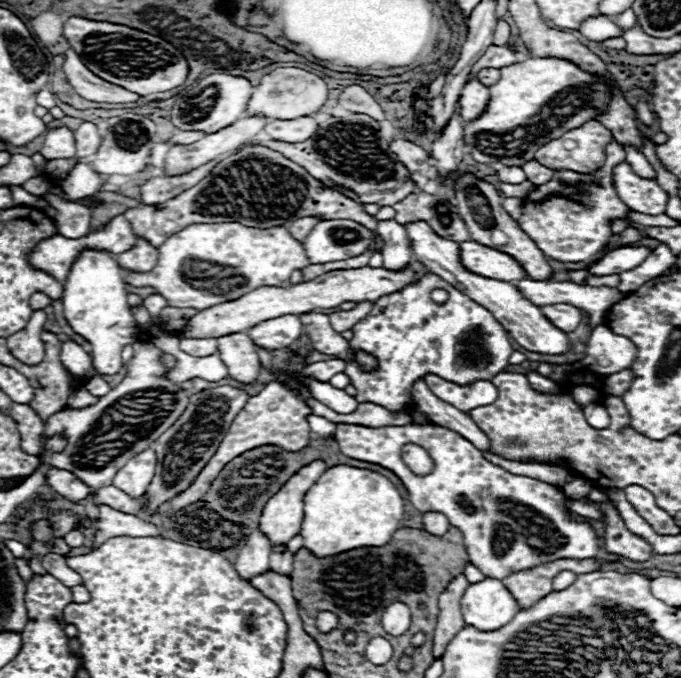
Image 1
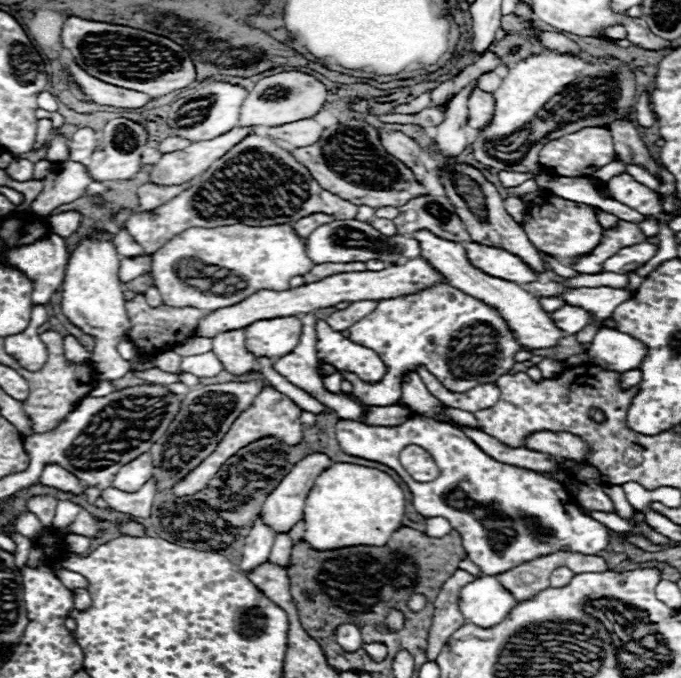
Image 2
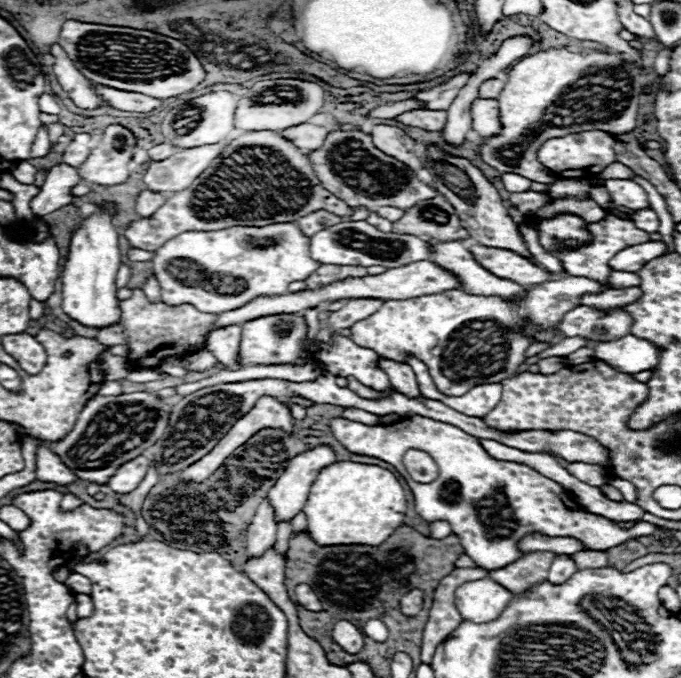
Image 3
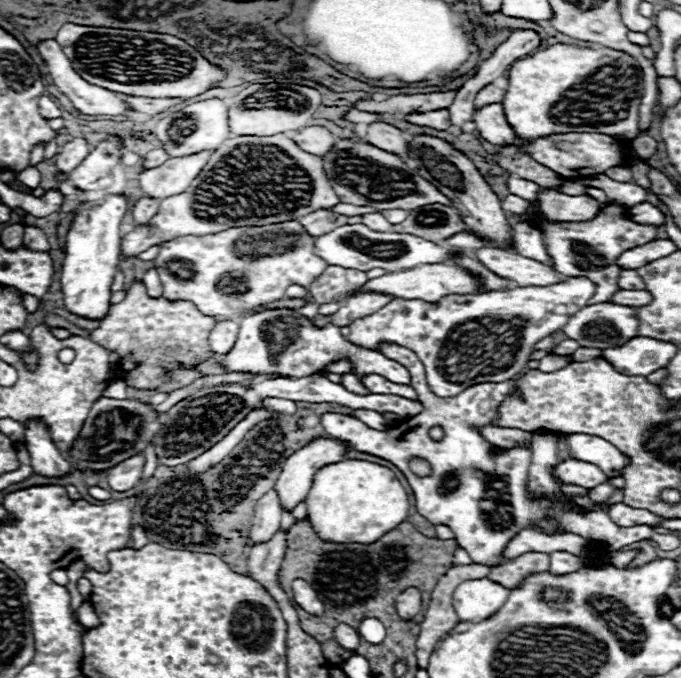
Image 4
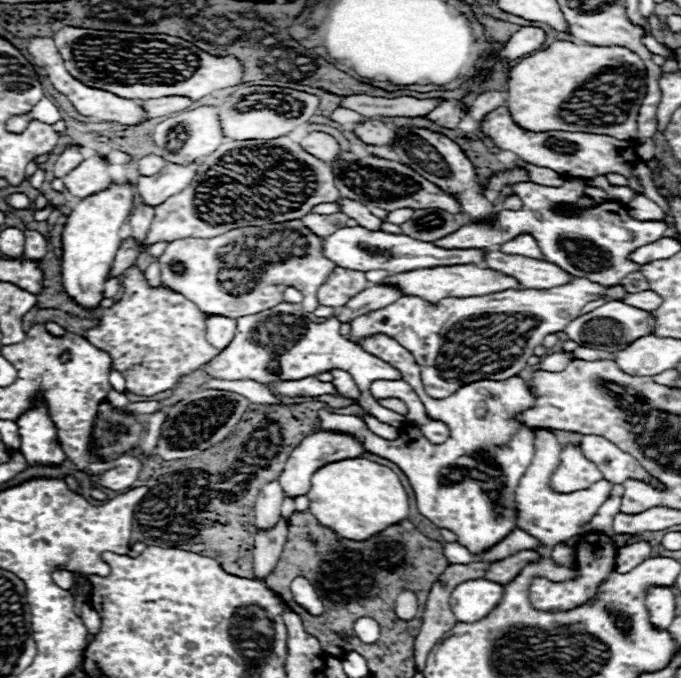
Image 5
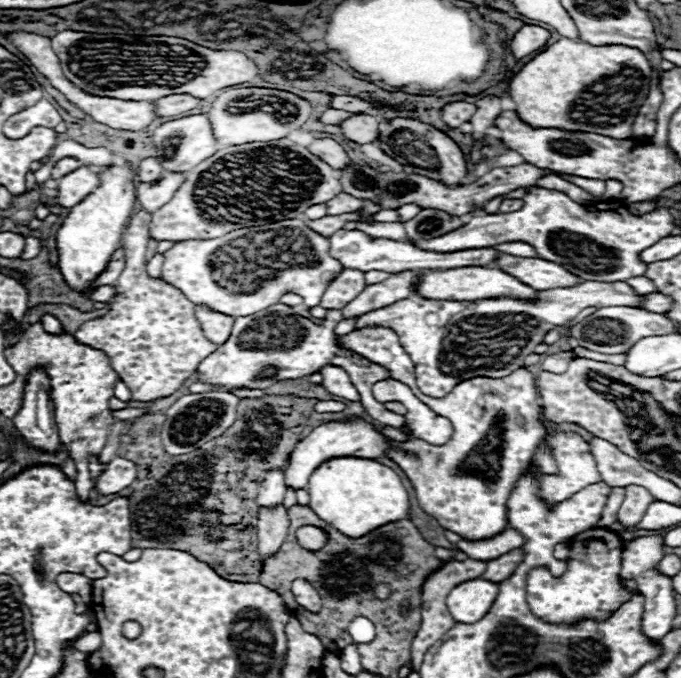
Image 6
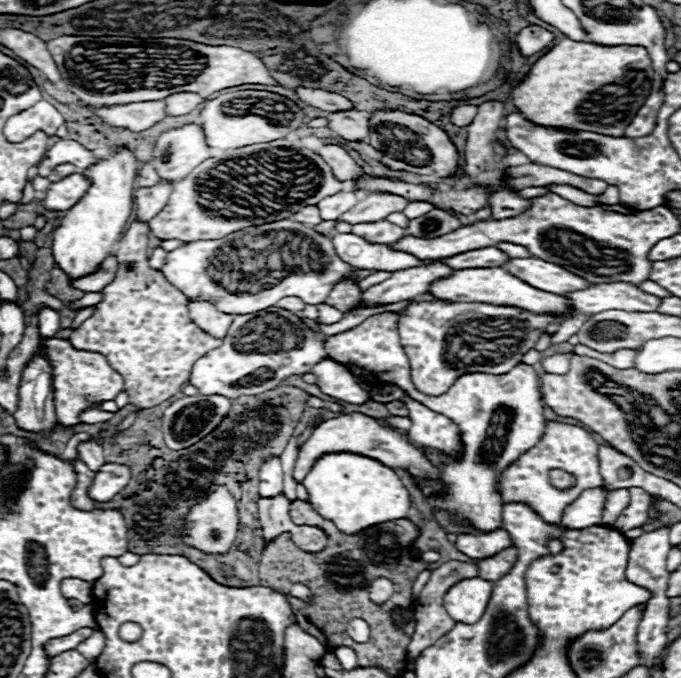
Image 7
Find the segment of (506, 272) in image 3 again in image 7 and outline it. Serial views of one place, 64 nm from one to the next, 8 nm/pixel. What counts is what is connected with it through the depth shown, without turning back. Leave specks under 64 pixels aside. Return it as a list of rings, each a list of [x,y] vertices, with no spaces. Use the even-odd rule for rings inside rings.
[[[512,258],[504,268],[512,272],[514,276],[520,276],[526,284],[532,284],[534,288],[540,288],[544,292],[556,292],[556,294],[568,294],[576,290],[588,288],[588,280],[564,270],[558,264],[544,262],[540,258]]]

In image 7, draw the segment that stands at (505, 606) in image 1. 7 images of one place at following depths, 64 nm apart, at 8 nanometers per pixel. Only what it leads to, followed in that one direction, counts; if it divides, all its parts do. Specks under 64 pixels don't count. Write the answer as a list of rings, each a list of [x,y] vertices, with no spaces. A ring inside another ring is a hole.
[[[464,578],[456,582],[444,596],[444,608],[448,616],[462,624],[474,624],[482,618],[490,600],[492,582],[482,578]]]

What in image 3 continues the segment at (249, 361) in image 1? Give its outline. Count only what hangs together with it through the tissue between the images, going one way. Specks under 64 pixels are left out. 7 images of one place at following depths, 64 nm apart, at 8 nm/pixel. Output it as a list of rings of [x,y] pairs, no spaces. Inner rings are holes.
[[[232,324],[232,326],[226,326],[226,328],[216,328],[208,336],[208,346],[206,348],[216,356],[218,362],[228,366],[230,370],[242,368],[236,362],[238,346],[240,346],[240,332],[242,332],[242,328],[238,324]]]

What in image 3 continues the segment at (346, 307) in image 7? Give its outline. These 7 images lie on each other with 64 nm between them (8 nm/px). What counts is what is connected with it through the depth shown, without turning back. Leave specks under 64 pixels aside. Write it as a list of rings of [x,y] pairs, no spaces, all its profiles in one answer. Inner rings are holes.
[[[322,266],[318,268],[318,272],[314,272],[308,280],[306,280],[306,286],[310,290],[314,288],[320,288],[320,286],[326,286],[326,284],[332,284],[336,280],[344,280],[344,278],[360,278],[360,276],[366,276],[366,268],[362,266]]]

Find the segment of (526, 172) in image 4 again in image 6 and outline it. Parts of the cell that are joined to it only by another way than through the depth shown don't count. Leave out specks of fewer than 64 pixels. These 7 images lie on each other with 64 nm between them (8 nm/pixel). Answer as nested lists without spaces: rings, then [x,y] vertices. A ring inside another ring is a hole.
[[[546,176],[546,178],[538,180],[538,186],[540,188],[548,188],[548,190],[560,190],[562,192],[562,188],[568,186],[568,182],[562,180],[562,178],[558,178],[558,176]]]

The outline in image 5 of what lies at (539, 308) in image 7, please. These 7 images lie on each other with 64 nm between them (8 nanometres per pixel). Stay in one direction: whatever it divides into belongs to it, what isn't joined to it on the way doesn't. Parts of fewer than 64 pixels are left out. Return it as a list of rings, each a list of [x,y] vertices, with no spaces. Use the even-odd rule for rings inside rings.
[[[472,264],[438,266],[438,268],[422,268],[422,270],[402,272],[402,274],[394,274],[390,278],[386,278],[384,282],[386,284],[396,284],[400,290],[404,290],[404,294],[420,296],[428,302],[438,302],[446,296],[468,298],[468,296],[484,296],[484,294],[492,294],[492,292],[502,292],[502,290],[508,290],[508,288],[522,288],[518,284],[518,280],[514,280],[512,276],[504,276],[496,270],[480,268],[480,266],[472,266]]]

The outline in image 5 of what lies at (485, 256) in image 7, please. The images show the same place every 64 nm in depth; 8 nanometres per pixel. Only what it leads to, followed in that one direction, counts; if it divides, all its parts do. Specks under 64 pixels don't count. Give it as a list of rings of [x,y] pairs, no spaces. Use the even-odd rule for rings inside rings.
[[[362,226],[340,228],[334,234],[324,238],[324,256],[332,260],[340,268],[348,270],[386,270],[386,272],[410,272],[412,268],[436,268],[448,264],[482,264],[484,252],[480,250],[444,250],[434,244],[414,240],[404,234],[386,234],[386,232],[370,232]]]

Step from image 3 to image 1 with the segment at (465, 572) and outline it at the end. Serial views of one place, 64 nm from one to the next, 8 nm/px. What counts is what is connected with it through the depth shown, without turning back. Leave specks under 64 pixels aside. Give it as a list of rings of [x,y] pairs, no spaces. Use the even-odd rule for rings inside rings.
[[[460,574],[454,580],[450,580],[448,588],[438,598],[440,612],[438,612],[434,638],[432,638],[432,656],[436,656],[436,658],[442,656],[442,652],[450,640],[466,626],[462,620],[462,612],[460,612],[460,598],[462,598],[466,586],[468,586],[468,580],[464,574]]]

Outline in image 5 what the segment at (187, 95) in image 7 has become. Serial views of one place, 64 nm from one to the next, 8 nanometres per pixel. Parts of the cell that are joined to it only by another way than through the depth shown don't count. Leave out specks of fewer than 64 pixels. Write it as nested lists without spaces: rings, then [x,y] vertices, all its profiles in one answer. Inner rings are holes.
[[[166,96],[166,98],[158,98],[158,100],[144,100],[142,106],[146,108],[150,118],[156,116],[170,116],[176,112],[182,112],[186,108],[190,108],[194,104],[192,98],[186,96]]]

